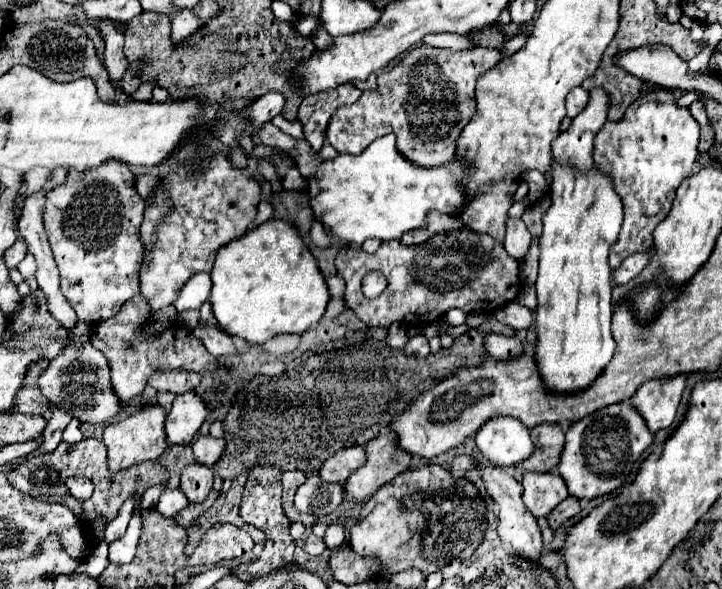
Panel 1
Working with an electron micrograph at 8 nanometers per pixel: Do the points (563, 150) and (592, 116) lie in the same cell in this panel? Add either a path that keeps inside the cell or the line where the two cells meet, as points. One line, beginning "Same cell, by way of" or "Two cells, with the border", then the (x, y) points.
Same cell, by way of (572, 137)

